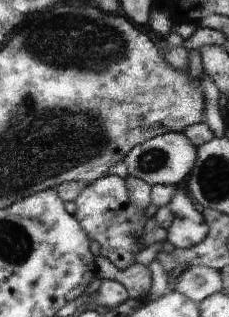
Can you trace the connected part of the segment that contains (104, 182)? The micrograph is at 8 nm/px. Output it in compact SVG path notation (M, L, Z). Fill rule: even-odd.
M105 175L101 179L97 179L97 183L85 185L81 189L81 193L73 199L73 205L75 205L75 213L73 215L79 221L81 229L87 233L89 239L93 239L99 245L99 257L107 259L117 269L127 269L127 265L135 265L135 255L139 253L139 249L145 249L145 247L137 245L137 237L143 235L143 211L145 209L133 207L133 203L127 197L125 181L121 177L117 177L117 175Z

